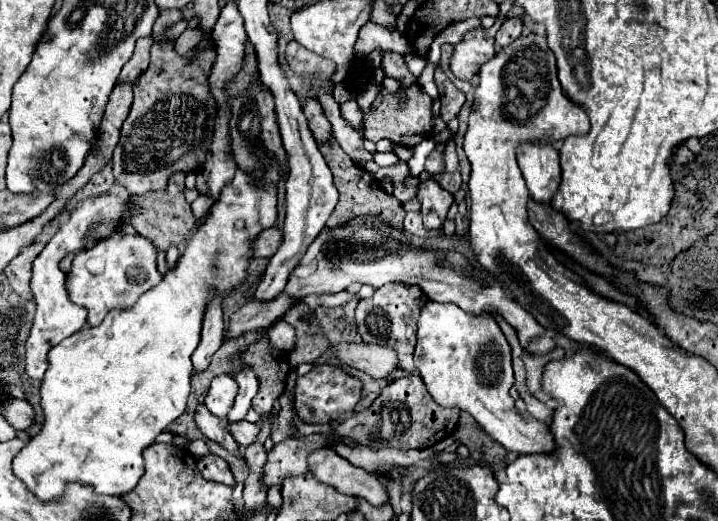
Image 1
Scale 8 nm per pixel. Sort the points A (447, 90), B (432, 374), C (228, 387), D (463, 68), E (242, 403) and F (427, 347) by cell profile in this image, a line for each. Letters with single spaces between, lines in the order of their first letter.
A
B F
C
D
E

